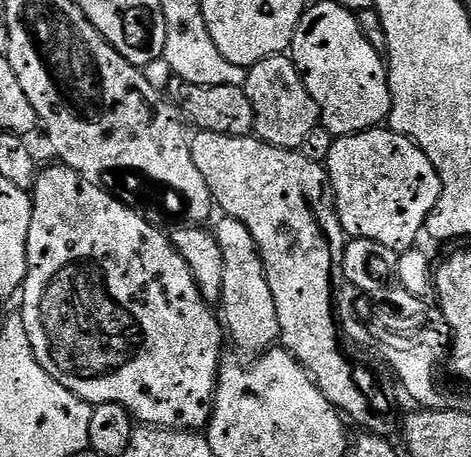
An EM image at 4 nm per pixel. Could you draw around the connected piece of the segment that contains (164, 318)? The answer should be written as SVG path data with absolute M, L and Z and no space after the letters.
M63 165L48 167L36 176L36 186L32 188L32 216L30 217L30 237L26 245L28 254L28 272L24 278L22 296L24 295L24 311L22 318L24 328L30 337L30 345L34 349L34 357L38 357L38 365L58 381L58 385L66 385L70 393L74 393L82 401L93 405L113 403L122 405L132 415L137 424L167 429L170 431L199 432L207 428L212 418L212 401L216 397L216 378L220 376L220 365L224 343L226 347L226 331L213 308L203 299L198 285L191 275L189 265L182 261L178 249L174 249L171 238L163 235L155 222L149 221L137 211L131 211L122 201L118 201L110 192L98 183L79 175L74 169Z

